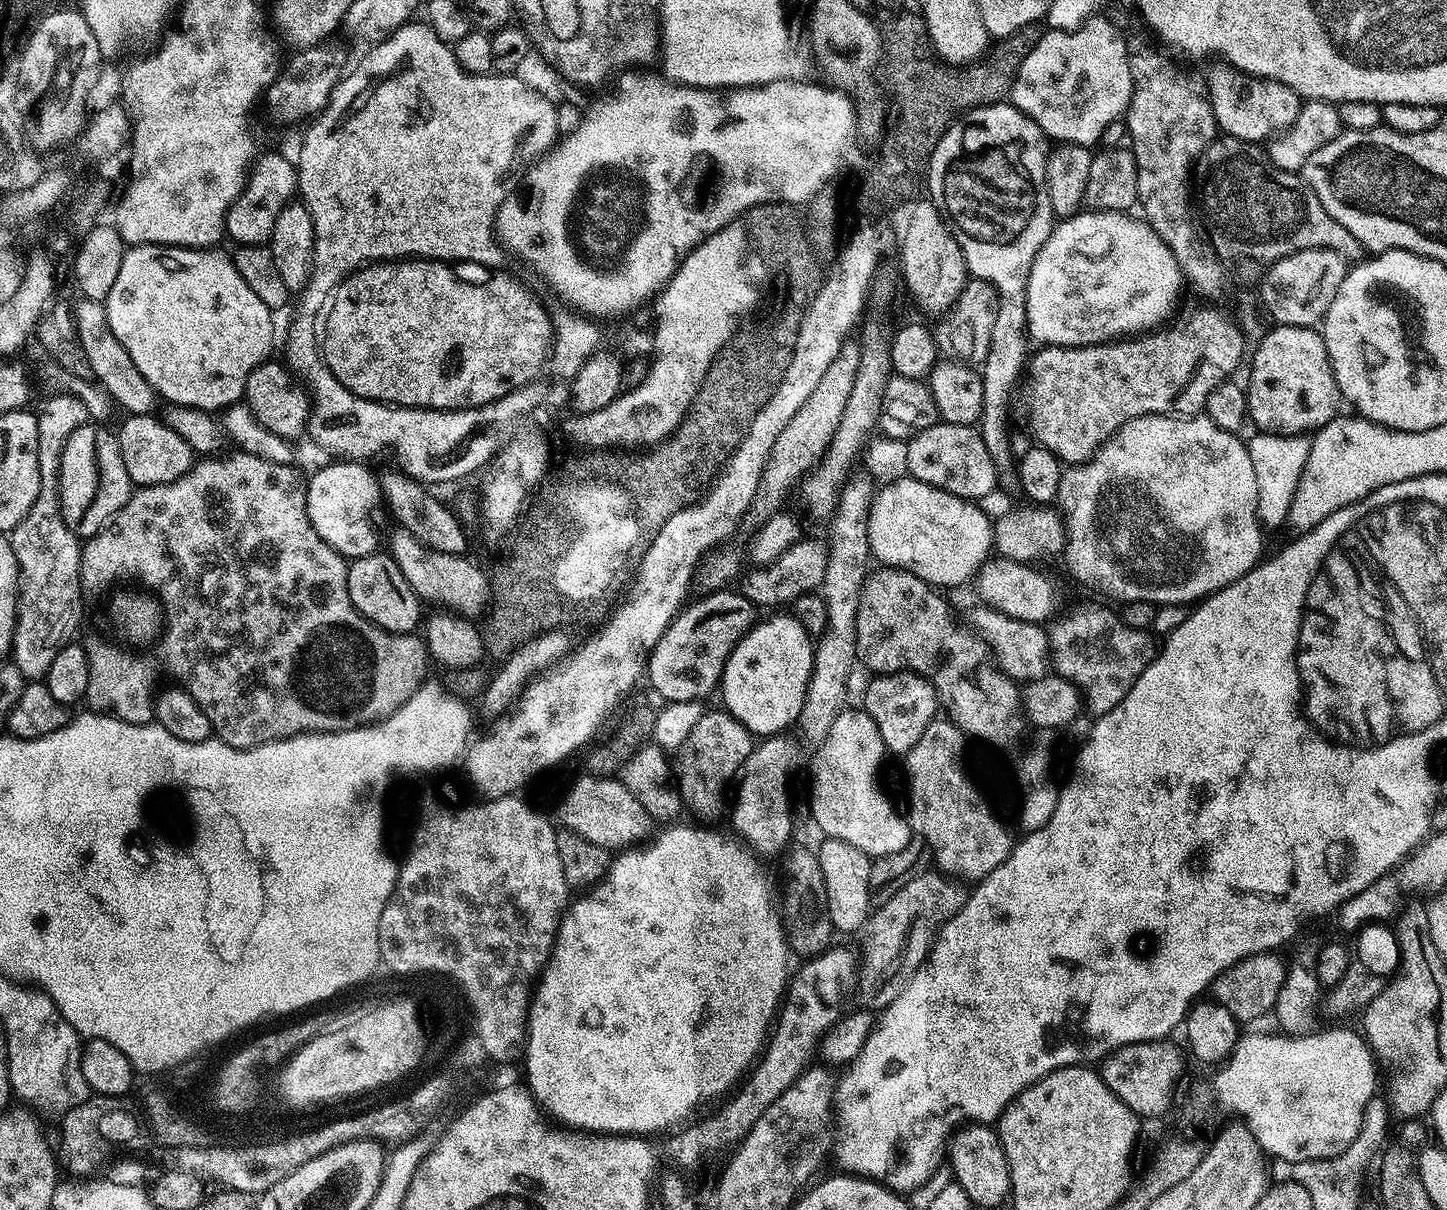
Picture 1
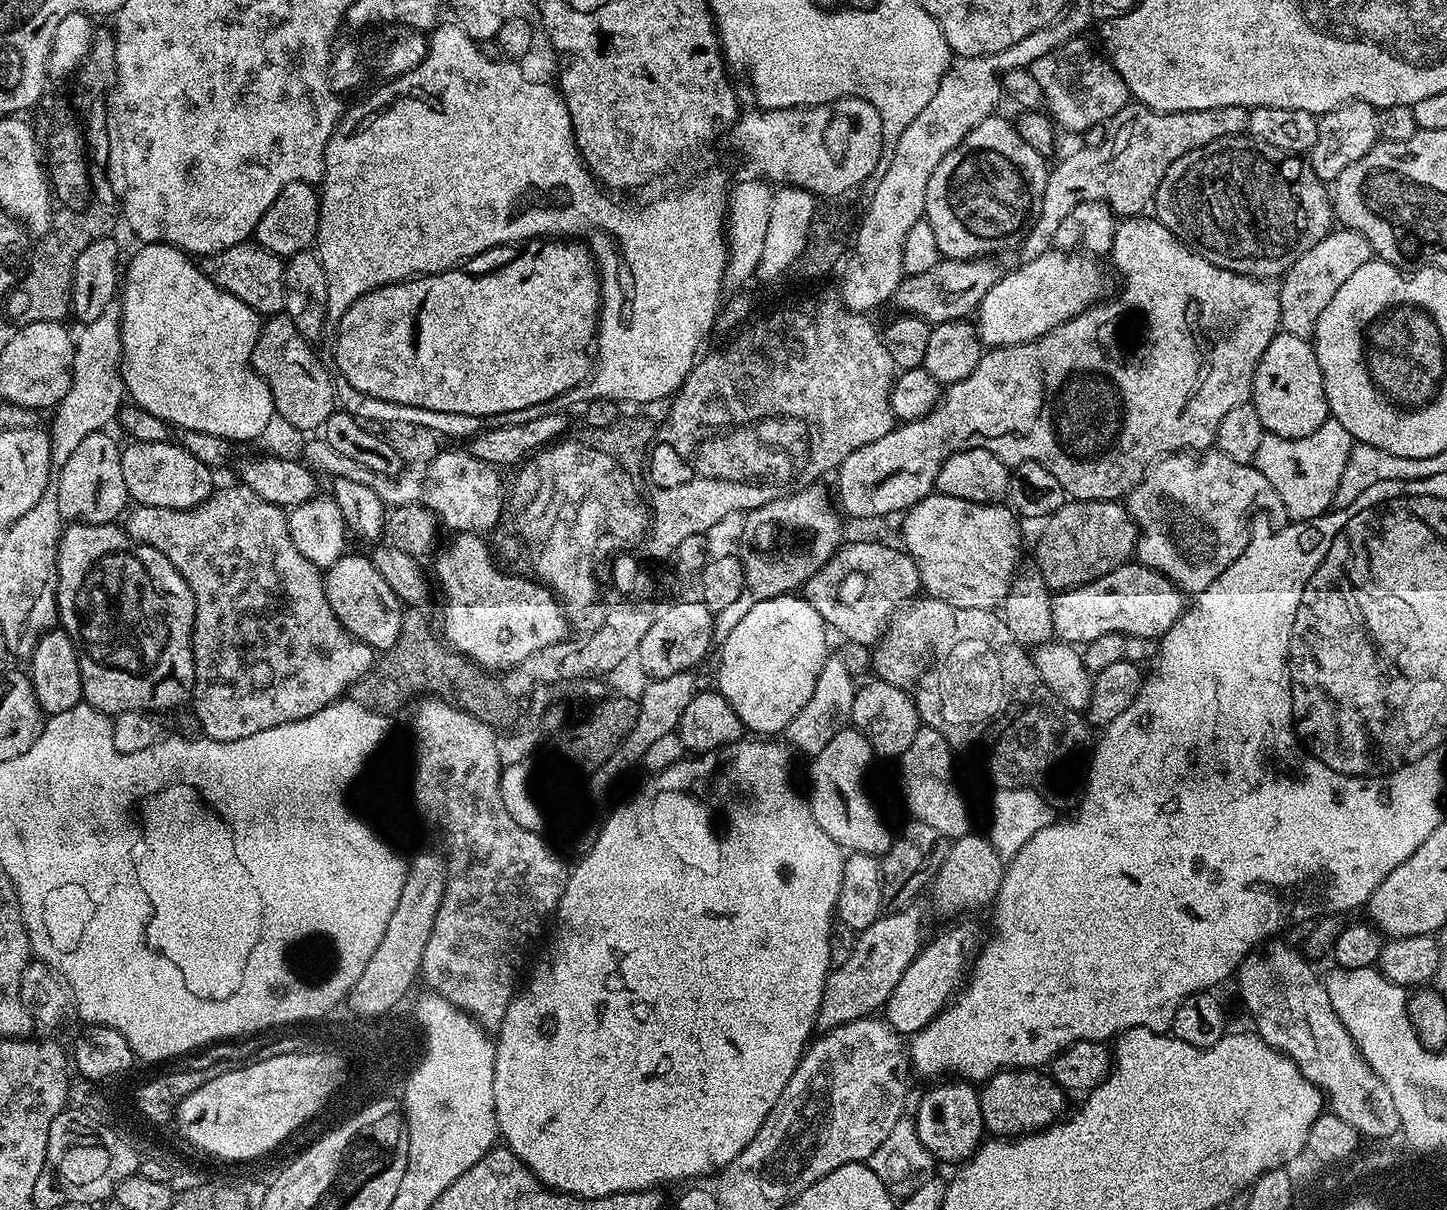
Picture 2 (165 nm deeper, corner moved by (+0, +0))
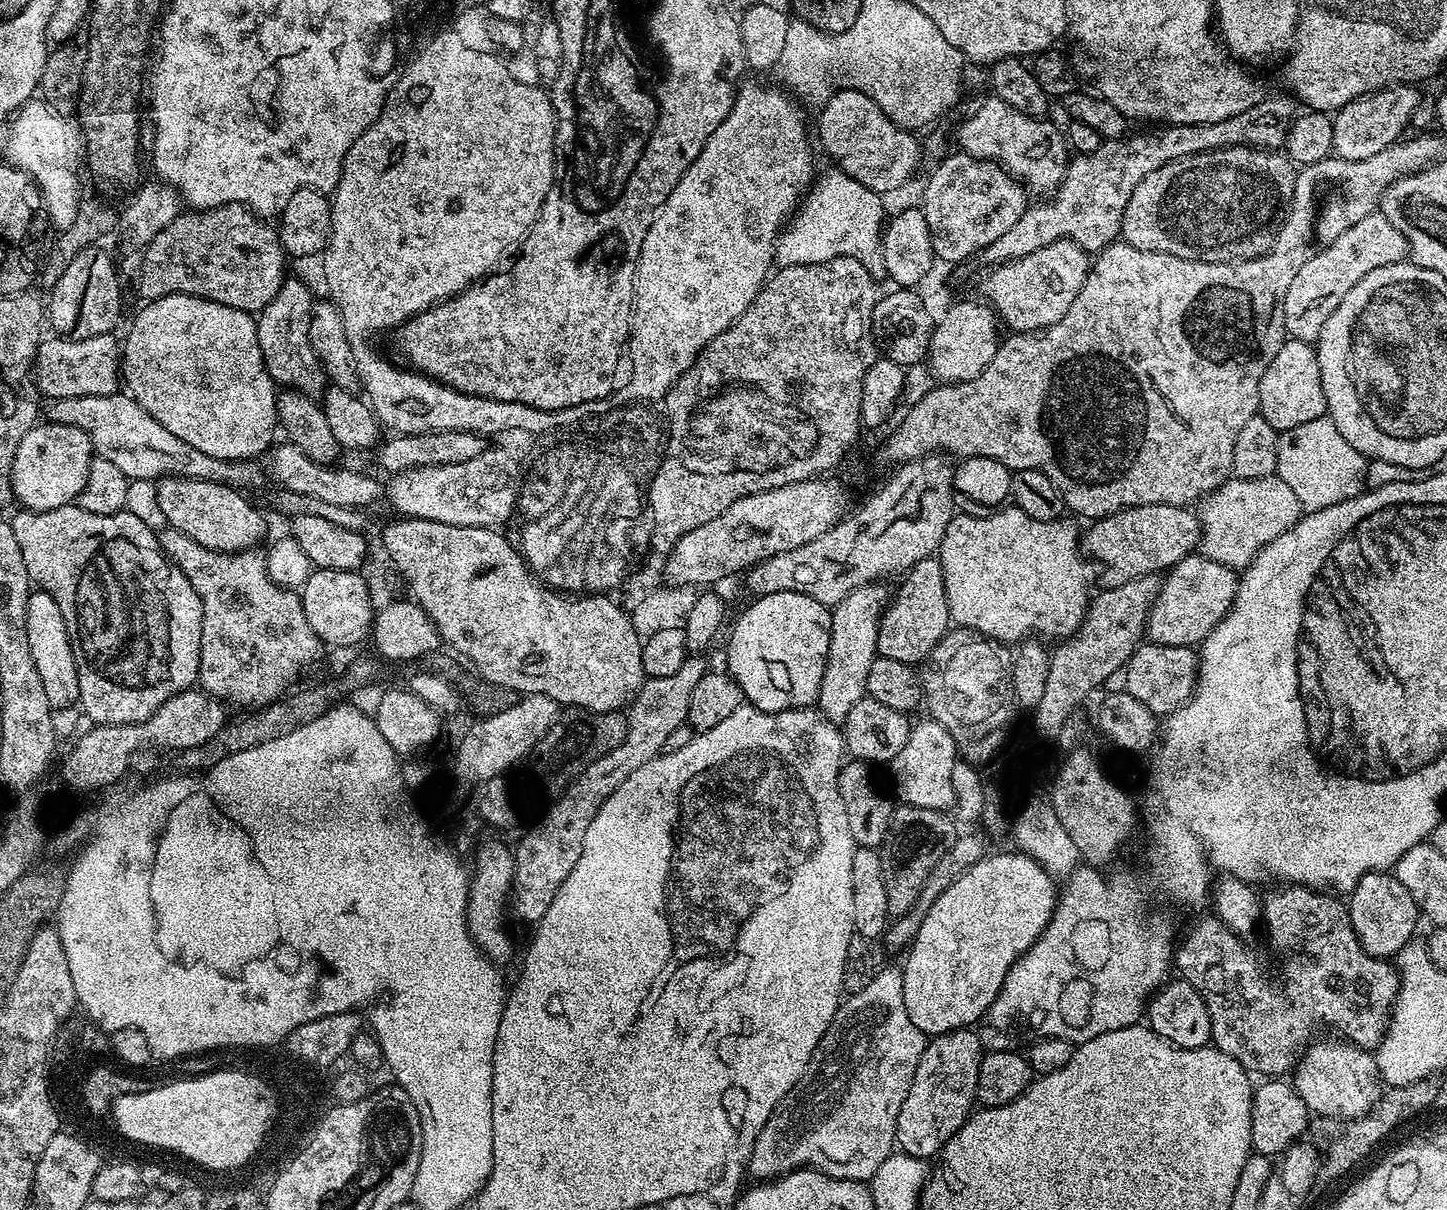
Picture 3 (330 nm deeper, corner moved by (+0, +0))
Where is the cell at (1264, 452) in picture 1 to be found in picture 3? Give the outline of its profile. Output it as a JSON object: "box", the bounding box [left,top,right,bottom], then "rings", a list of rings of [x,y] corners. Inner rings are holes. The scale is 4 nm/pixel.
{"box":[1275,414,1365,512],"rings":[[[1326,414],[1322,418],[1314,418],[1314,422],[1305,422],[1303,426],[1294,426],[1294,430],[1286,430],[1278,435],[1278,462],[1275,475],[1279,476],[1294,495],[1298,497],[1301,509],[1317,512],[1323,508],[1334,506],[1343,500],[1353,500],[1365,491],[1364,484],[1365,456],[1342,434],[1338,434],[1338,426]]]}

